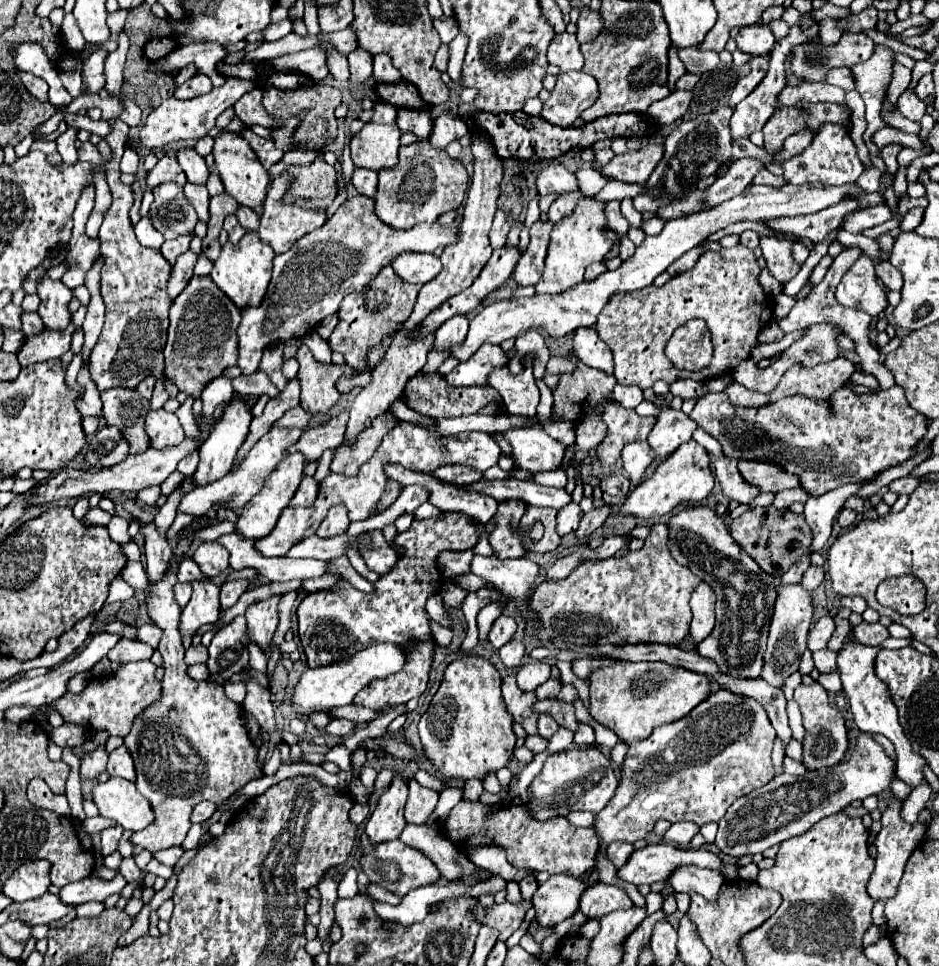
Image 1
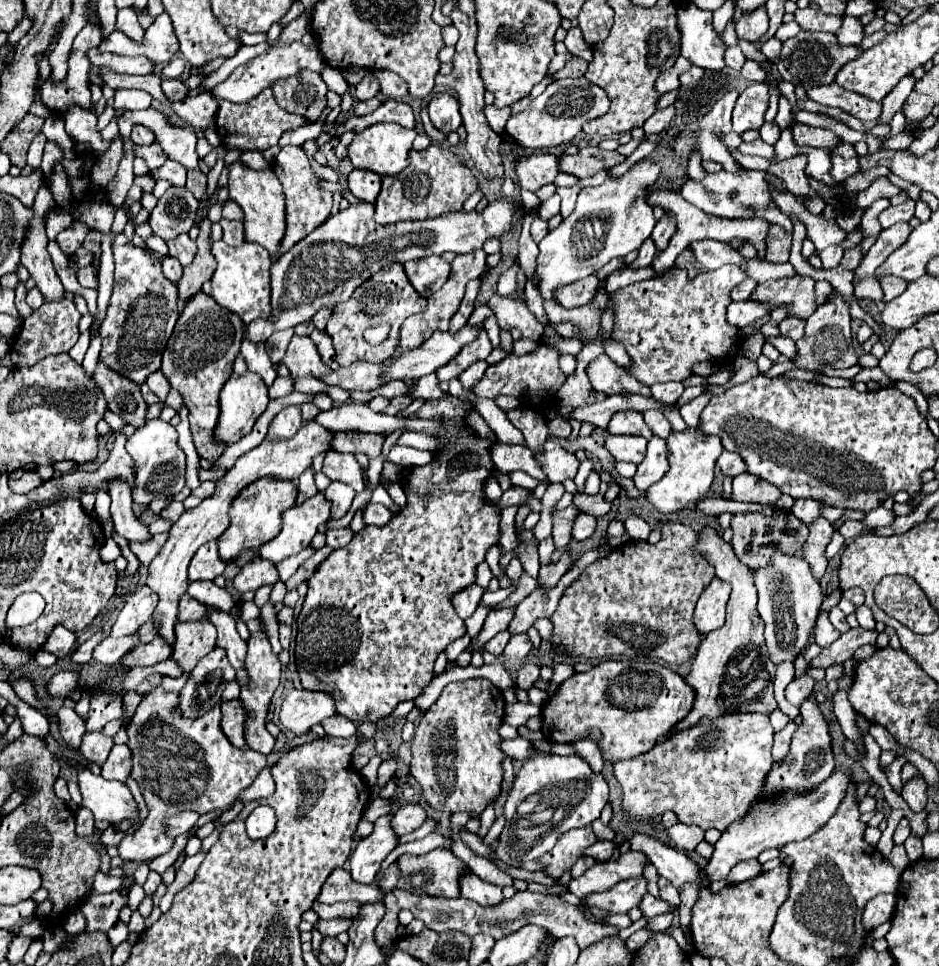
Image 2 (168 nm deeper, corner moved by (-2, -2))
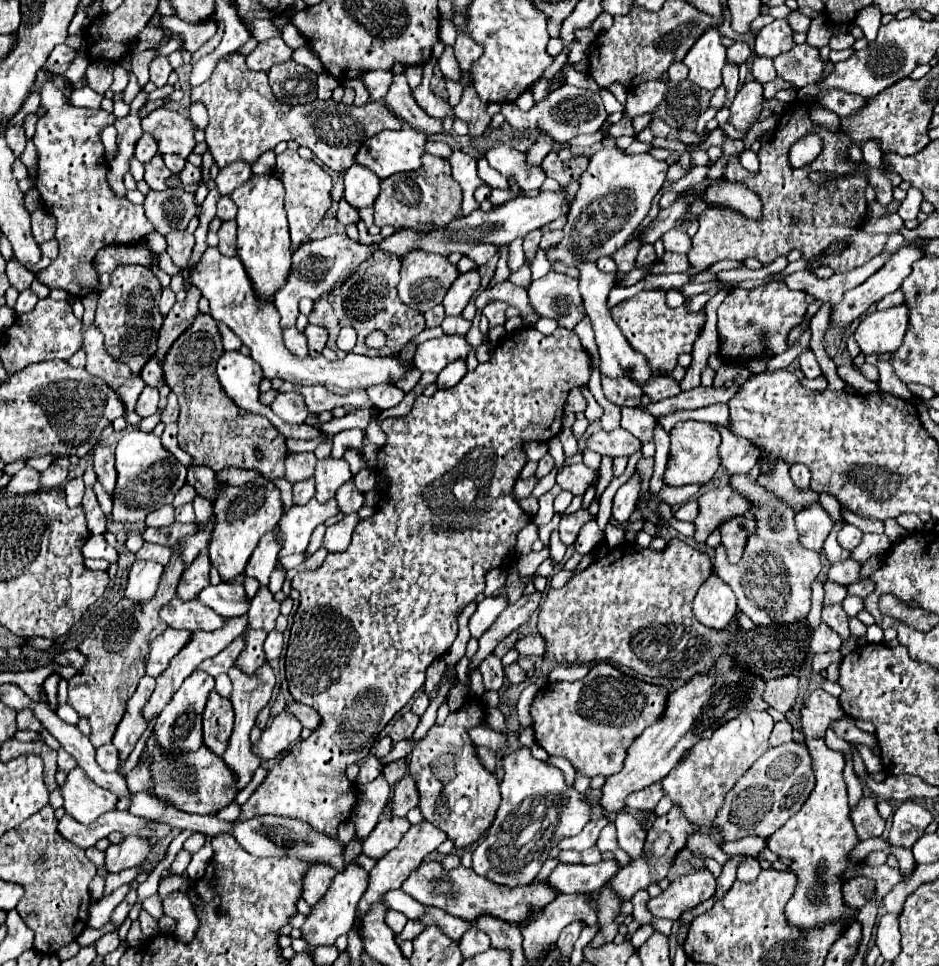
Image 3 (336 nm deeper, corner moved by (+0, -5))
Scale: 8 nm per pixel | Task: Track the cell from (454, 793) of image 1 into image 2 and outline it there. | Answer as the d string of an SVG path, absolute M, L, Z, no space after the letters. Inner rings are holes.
M426 821L420 829L416 829L414 833L408 833L408 835L404 835L404 837L400 837L400 841L398 841L398 845L402 845L402 843L408 843L408 841L414 841L414 839L422 839L422 837L426 837L428 833L432 833L432 829L434 829L434 825L436 825L436 821Z

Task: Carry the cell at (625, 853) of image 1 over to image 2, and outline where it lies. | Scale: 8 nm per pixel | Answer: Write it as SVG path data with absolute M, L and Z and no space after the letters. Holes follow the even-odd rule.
M598 841L584 851L586 857L592 857L596 861L608 861L612 853L614 853L614 841Z

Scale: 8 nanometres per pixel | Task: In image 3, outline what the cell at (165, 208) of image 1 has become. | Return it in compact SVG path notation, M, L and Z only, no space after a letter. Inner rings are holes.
M150 190L144 202L146 218L152 222L154 230L166 236L172 230L186 230L188 222L194 218L194 194L186 190Z

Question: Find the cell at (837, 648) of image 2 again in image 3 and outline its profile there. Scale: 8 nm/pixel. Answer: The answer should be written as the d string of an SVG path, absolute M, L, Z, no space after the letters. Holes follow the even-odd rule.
M794 674L772 678L766 684L764 700L768 704L772 704L772 708L780 710L782 714L786 714L788 710L794 708L796 696L798 696L798 676L794 676Z

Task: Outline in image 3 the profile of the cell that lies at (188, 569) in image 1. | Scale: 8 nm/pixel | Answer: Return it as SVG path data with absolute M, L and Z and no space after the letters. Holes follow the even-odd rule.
M220 582L218 586L208 586L198 594L198 600L224 618L236 618L248 610L246 592L240 582Z

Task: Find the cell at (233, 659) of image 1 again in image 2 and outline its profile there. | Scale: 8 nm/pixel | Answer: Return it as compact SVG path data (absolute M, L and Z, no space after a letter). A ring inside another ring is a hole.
M216 647L212 653L202 657L202 661L198 661L194 671L188 675L186 685L178 693L180 715L196 719L208 713L208 709L222 701L224 683L232 681L234 677L236 671L228 663L226 651Z

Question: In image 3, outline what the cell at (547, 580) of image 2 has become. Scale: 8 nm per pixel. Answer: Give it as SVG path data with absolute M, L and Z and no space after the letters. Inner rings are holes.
M534 592L534 594L524 594L518 602L510 604L500 616L498 620L484 632L484 636L480 638L480 648L476 652L476 656L472 658L470 662L470 670L478 668L478 664L488 656L492 654L492 650L496 648L496 644L500 640L504 640L510 632L514 632L516 628L520 628L540 606L540 600L542 600L542 592Z

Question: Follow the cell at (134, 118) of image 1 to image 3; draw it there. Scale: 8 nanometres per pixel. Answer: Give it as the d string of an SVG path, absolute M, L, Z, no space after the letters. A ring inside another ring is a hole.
M142 134L142 138L136 142L136 150L134 150L134 156L140 160L140 162L148 162L154 154L156 154L156 144L154 144L154 138L150 134Z

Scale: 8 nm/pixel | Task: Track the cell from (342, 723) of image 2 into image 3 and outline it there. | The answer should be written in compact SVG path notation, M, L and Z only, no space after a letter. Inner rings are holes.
M294 702L294 704L290 704L290 710L292 710L294 716L298 716L298 720L300 720L306 728L310 728L310 730L318 728L318 724L322 722L322 718L318 716L318 712L316 712L314 708L310 708L310 706L304 706L304 704Z

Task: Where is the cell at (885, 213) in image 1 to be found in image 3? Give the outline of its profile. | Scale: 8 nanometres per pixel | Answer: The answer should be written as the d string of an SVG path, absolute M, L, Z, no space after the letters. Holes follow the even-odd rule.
M910 188L906 200L904 200L904 202L900 204L900 208L898 208L900 218L902 218L902 220L912 220L912 218L916 218L918 212L920 212L920 202L922 202L922 194L920 194L916 188Z

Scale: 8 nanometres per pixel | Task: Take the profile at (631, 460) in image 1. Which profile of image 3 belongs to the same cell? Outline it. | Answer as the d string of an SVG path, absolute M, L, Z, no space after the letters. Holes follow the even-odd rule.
M616 428L612 432L600 430L592 434L588 438L588 448L608 458L620 458L620 456L630 458L634 452L642 448L642 442L634 440L634 436L630 436L628 432L622 432L622 428Z

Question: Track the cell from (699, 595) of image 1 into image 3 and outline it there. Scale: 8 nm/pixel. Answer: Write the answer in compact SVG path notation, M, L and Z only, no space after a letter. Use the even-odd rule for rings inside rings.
M710 576L694 598L694 616L708 628L724 630L736 612L732 588L718 576Z

